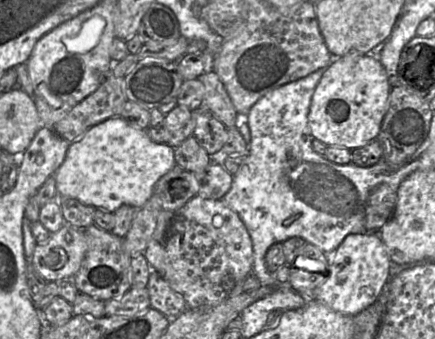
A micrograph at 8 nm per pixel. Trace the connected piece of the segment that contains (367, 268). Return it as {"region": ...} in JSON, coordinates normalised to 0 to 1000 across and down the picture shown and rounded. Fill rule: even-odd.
{"region":[[[871,687],[802,690],[754,758],[747,832],[726,850],[717,879],[793,929],[823,929],[862,894],[897,826],[899,767]]]}

